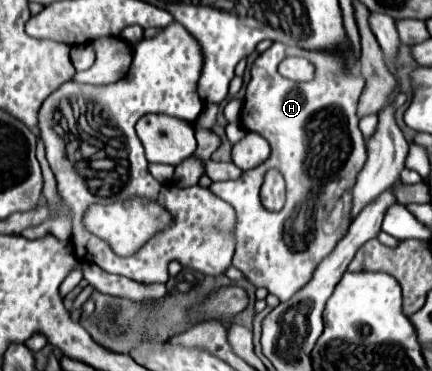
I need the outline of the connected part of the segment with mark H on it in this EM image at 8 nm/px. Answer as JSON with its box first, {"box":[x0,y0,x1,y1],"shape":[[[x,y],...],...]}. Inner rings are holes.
{"box":[208,42,368,302],"shape":[[[274,42],[264,54],[260,54],[250,70],[252,78],[246,86],[246,98],[244,98],[244,110],[242,110],[242,126],[250,132],[262,134],[270,146],[272,154],[270,158],[242,174],[238,180],[228,182],[212,182],[208,188],[212,194],[228,202],[236,210],[236,222],[234,222],[234,238],[236,238],[236,254],[234,254],[234,266],[246,274],[246,278],[256,288],[266,288],[270,294],[274,294],[280,302],[290,300],[308,280],[312,280],[312,274],[316,272],[320,260],[328,256],[338,240],[342,240],[352,224],[352,188],[356,184],[356,176],[360,168],[364,168],[368,150],[366,150],[366,138],[362,136],[356,116],[358,100],[364,90],[364,78],[354,76],[346,66],[346,48],[334,48],[334,50],[304,50],[296,46],[286,46]],[[286,56],[304,56],[316,66],[316,76],[312,82],[306,84],[290,84],[288,78],[278,74],[278,64]],[[268,170],[280,170],[286,180],[286,206],[280,212],[268,212],[260,204],[260,186],[264,182],[264,174]]]}

